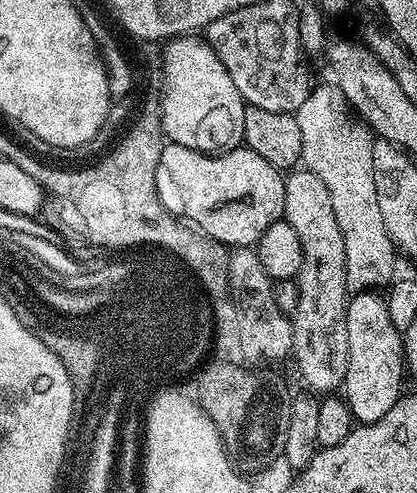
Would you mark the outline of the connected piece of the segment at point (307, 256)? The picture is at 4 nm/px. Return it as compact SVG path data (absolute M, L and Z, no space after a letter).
M294 170L285 177L285 181L284 219L296 232L300 249L303 250L302 265L296 277L298 301L294 304L294 312L292 311L292 360L298 363L298 372L310 387L307 389L318 394L334 394L345 385L350 369L344 234L340 234L336 214L332 214L332 198L328 198L328 186L324 186L324 182L316 178L316 174Z

